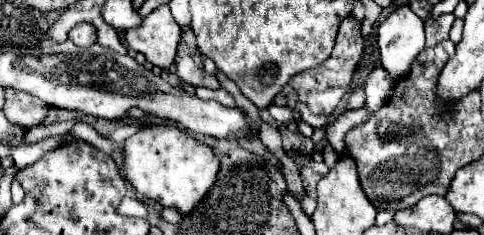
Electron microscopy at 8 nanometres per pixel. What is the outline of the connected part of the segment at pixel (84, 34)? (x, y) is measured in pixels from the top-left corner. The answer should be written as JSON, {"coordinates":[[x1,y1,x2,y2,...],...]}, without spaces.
{"coordinates":[[81,22,75,28,71,28,69,38,81,48,89,48,89,46,93,46,97,42,97,30,89,22]]}

